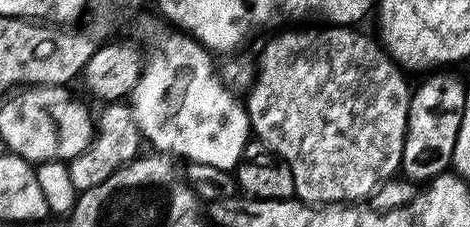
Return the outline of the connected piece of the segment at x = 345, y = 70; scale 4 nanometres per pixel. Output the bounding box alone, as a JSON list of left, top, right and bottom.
[244,26,411,206]

